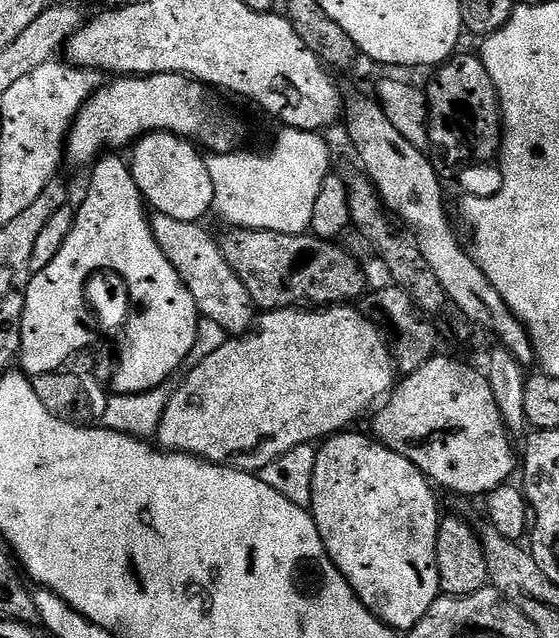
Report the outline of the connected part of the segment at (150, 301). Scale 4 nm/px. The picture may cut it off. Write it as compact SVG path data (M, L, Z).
M119 154L105 155L94 161L95 169L83 196L83 205L78 205L73 230L69 230L61 254L57 254L45 270L30 277L24 298L17 364L28 377L34 378L60 371L70 356L80 355L79 344L87 348L79 284L83 284L87 268L107 264L107 268L119 268L119 272L131 280L131 292L137 305L135 317L131 320L131 332L127 332L123 360L113 368L114 391L141 394L162 387L183 363L188 363L197 342L201 317L193 302L193 294L189 294L177 270L173 270L169 258L161 254L161 248L153 238L149 212L131 174L130 163L124 157L122 160Z

